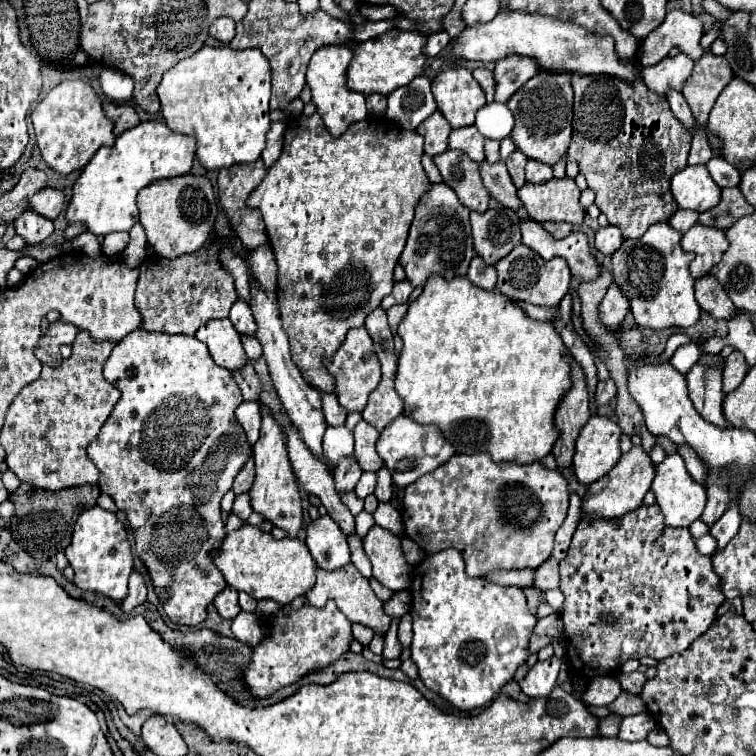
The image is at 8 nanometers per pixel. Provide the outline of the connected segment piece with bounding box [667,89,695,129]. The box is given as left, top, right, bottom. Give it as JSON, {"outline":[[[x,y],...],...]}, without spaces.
{"outline":[[[669,89],[669,91],[667,91],[667,101],[669,101],[671,111],[675,113],[675,117],[679,117],[679,121],[681,121],[687,129],[693,129],[695,119],[693,119],[693,115],[691,115],[691,109],[689,109],[685,97],[681,95],[681,91]]]}

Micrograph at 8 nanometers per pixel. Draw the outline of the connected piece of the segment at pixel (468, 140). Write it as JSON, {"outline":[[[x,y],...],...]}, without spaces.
{"outline":[[[475,125],[453,129],[451,137],[449,137],[449,149],[461,149],[477,163],[481,163],[485,159],[483,143],[485,143],[485,137],[479,133],[479,129]]]}

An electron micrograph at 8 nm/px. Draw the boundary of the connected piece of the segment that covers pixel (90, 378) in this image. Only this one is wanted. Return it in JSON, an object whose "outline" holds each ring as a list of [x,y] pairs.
{"outline":[[[79,329],[75,341],[73,341],[73,353],[63,359],[59,367],[47,367],[43,365],[43,371],[37,381],[23,387],[15,401],[9,405],[5,423],[1,429],[1,445],[7,453],[5,463],[9,469],[25,483],[31,483],[35,487],[47,489],[47,491],[59,491],[65,487],[75,485],[95,485],[99,479],[99,471],[87,457],[87,445],[93,441],[93,437],[99,433],[101,425],[109,417],[109,413],[115,407],[115,401],[119,399],[119,391],[105,381],[103,377],[103,365],[113,349],[113,341],[95,341],[89,331]]]}

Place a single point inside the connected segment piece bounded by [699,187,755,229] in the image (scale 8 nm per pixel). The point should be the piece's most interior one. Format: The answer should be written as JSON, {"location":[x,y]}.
{"location":[733,205]}

